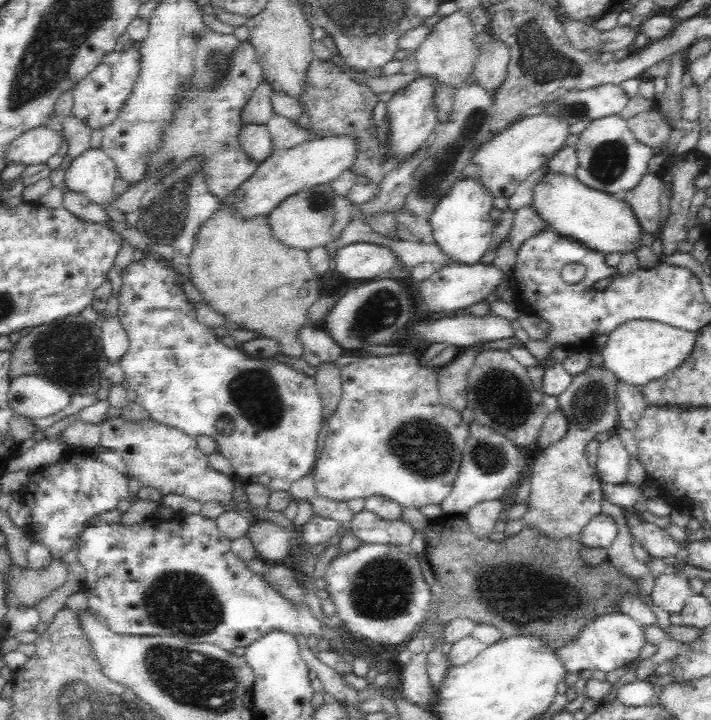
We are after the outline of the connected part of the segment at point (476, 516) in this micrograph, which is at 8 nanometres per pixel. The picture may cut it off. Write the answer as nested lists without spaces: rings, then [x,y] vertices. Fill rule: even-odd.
[[[500,500],[481,501],[465,513],[465,521],[469,524],[471,531],[478,537],[487,536],[494,530],[498,517],[502,516],[506,508],[505,504]]]

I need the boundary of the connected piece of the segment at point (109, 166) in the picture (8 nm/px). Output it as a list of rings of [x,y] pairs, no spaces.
[[[90,147],[65,171],[65,185],[97,205],[104,205],[112,197],[116,178],[114,161],[100,148]]]

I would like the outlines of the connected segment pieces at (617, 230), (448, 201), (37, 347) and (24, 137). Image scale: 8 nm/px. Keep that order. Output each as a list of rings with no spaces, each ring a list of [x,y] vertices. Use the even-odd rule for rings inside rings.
[[[546,170],[534,188],[531,205],[538,215],[562,236],[570,236],[588,248],[605,255],[612,252],[636,253],[644,233],[634,211],[624,198],[582,184],[577,177]]]
[[[462,178],[454,183],[450,192],[446,192],[438,204],[434,204],[433,214],[429,218],[432,225],[434,241],[454,260],[472,265],[480,262],[480,258],[489,249],[494,227],[490,210],[494,208],[494,196],[485,190],[477,178]]]
[[[80,315],[60,316],[48,324],[32,327],[31,331],[21,336],[11,350],[11,364],[8,379],[19,376],[36,375],[51,380],[60,388],[75,394],[97,394],[105,384],[102,371],[109,360],[103,353],[102,333],[99,323],[86,321]]]
[[[46,125],[31,128],[7,146],[7,162],[46,164],[60,150],[64,136]]]

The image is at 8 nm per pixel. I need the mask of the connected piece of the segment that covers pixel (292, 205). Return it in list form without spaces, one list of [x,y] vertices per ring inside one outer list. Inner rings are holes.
[[[324,186],[324,192],[315,195],[312,189],[300,190],[288,198],[284,198],[274,211],[268,214],[273,235],[287,247],[309,251],[316,246],[325,246],[331,238],[332,224],[334,224],[333,200],[335,193],[330,186]]]

